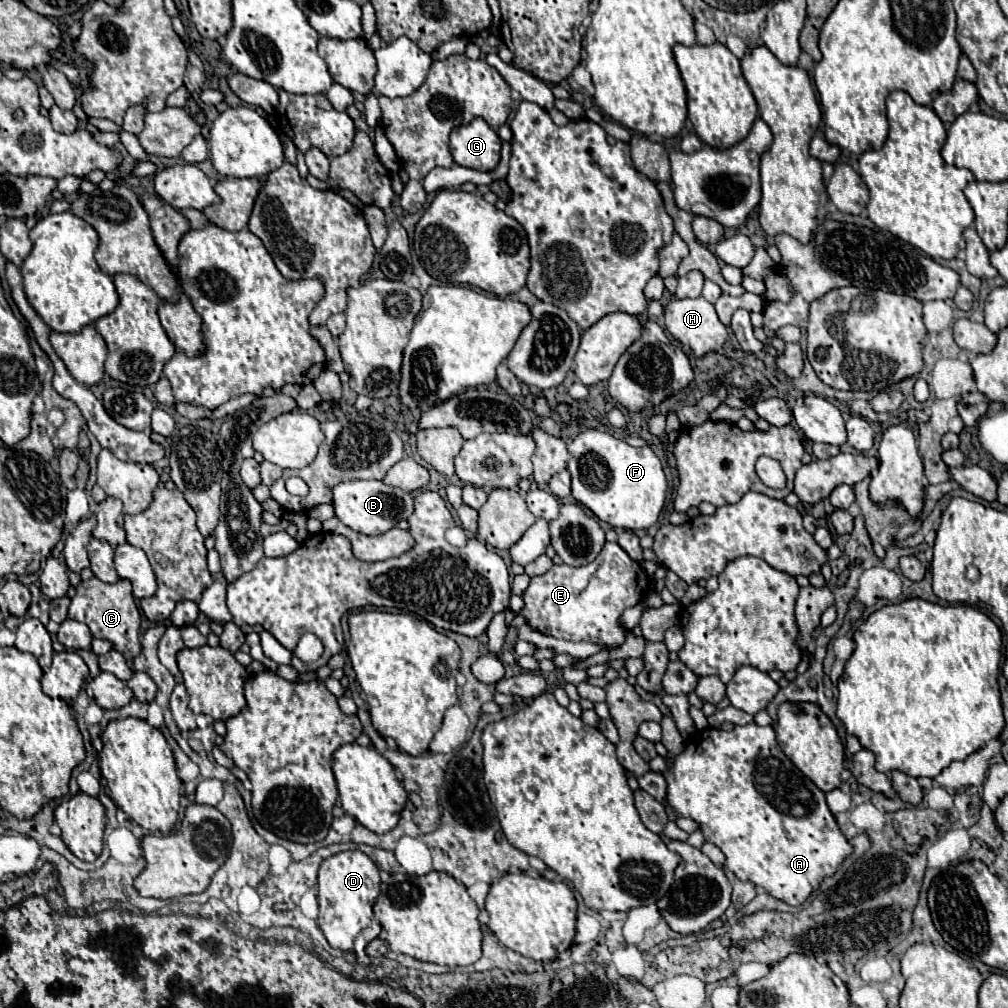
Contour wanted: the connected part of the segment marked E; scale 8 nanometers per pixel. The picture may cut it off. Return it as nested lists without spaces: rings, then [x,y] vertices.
[[[606,543],[596,561],[586,567],[554,565],[548,573],[532,577],[530,587],[522,595],[524,607],[520,617],[544,635],[568,641],[590,641],[604,649],[618,649],[628,635],[628,629],[620,623],[620,615],[644,597],[638,573],[640,565],[634,563],[618,543]]]

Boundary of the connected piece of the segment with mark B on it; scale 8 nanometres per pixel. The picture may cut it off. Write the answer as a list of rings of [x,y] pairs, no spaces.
[[[344,481],[334,487],[332,495],[334,495],[332,503],[334,503],[336,517],[350,529],[360,531],[364,535],[386,533],[388,529],[396,527],[400,519],[408,519],[414,511],[410,493],[398,487],[390,487],[382,481]]]

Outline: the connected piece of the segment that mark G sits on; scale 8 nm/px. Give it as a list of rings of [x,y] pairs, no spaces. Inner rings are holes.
[[[474,119],[450,133],[452,157],[464,167],[492,171],[500,161],[500,147],[502,139],[484,119]]]

